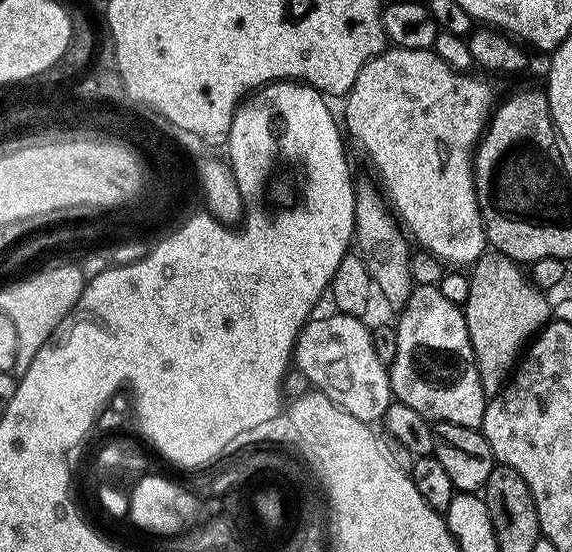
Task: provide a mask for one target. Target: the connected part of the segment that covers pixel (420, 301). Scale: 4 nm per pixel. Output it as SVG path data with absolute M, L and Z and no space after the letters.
M417 285L409 301L398 314L395 323L396 353L389 363L389 385L393 395L407 407L414 408L431 423L458 423L463 427L480 428L485 409L488 405L482 383L479 381L474 349L470 346L464 310L449 299L437 285Z

